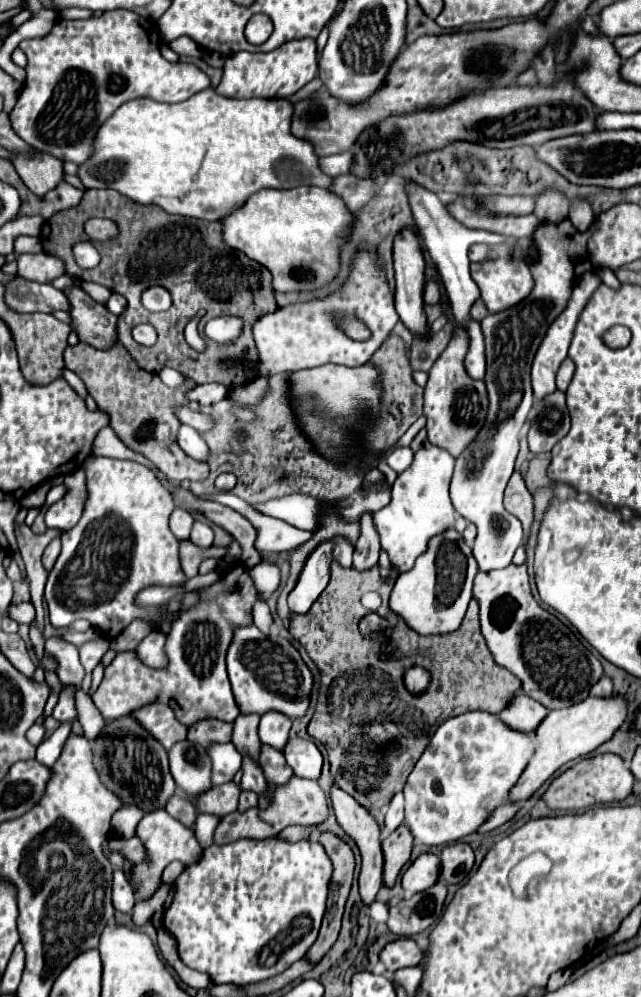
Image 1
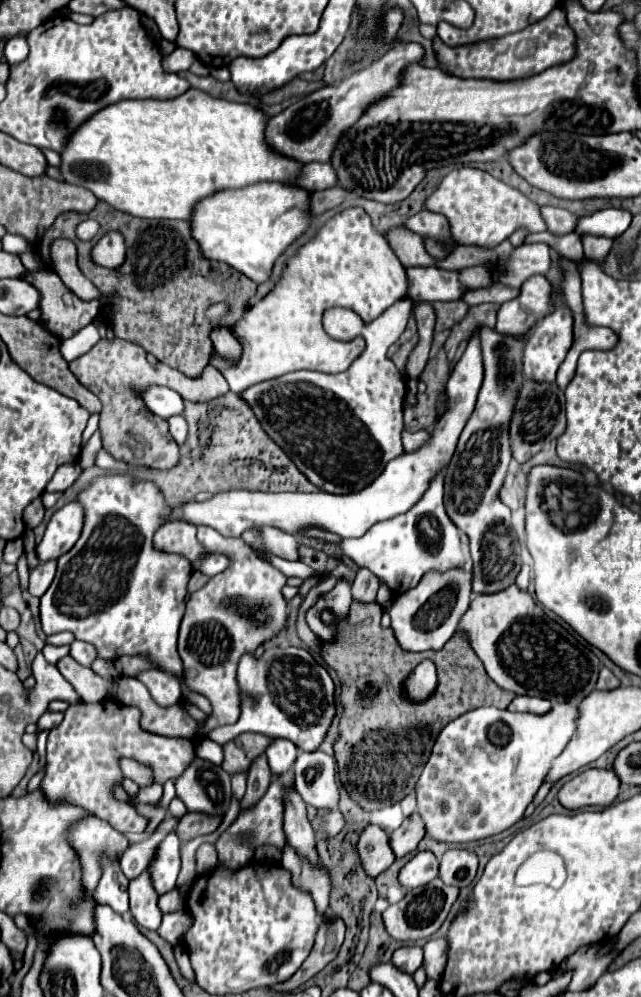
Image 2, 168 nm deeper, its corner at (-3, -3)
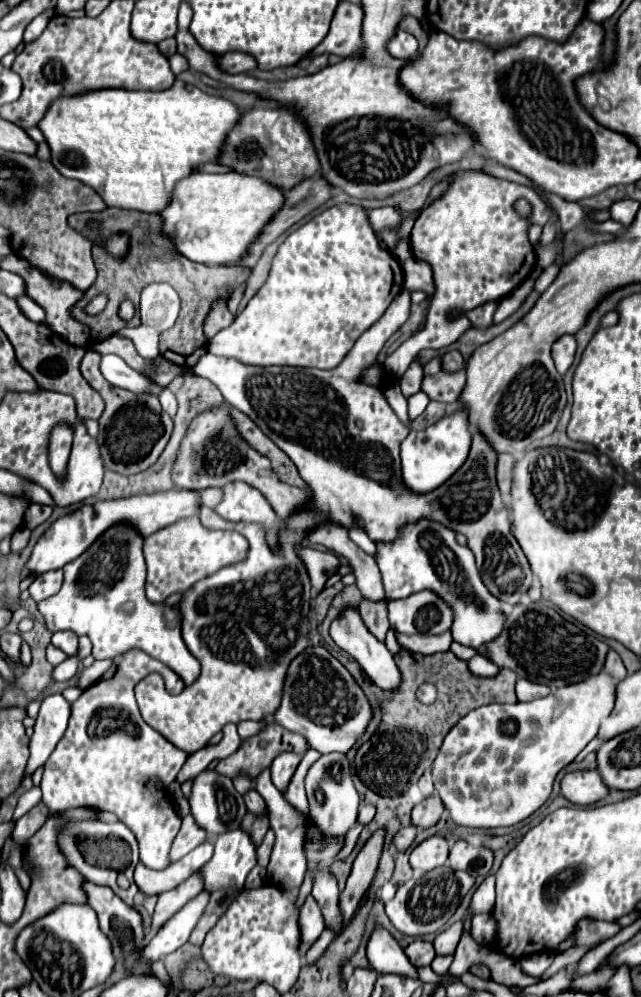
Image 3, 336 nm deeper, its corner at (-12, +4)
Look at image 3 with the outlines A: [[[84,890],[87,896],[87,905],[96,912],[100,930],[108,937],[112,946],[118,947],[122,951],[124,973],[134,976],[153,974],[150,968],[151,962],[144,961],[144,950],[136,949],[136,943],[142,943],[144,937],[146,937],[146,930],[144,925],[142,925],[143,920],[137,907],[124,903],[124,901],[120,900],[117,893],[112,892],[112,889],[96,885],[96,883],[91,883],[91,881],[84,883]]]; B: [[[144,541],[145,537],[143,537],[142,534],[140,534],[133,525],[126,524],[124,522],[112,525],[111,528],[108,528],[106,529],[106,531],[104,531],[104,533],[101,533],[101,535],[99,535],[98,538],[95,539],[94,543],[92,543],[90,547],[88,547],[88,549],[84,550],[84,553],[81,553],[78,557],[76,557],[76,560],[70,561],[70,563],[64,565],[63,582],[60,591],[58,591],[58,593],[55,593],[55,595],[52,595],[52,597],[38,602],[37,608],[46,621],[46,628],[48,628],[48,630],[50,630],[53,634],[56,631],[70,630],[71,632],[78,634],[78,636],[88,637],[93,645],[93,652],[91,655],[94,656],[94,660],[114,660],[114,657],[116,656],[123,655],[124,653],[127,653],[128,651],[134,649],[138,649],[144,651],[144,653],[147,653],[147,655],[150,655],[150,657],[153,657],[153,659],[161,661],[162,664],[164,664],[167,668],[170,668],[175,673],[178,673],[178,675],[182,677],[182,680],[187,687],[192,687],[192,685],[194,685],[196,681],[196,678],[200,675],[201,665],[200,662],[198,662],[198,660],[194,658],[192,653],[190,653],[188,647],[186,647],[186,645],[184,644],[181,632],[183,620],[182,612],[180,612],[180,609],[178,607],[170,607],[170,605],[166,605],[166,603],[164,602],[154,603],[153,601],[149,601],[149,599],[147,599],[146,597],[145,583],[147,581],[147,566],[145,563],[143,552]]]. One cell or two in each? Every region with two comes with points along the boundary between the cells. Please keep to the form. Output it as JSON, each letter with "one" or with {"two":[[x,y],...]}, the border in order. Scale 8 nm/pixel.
{"A":"one","B":"one"}

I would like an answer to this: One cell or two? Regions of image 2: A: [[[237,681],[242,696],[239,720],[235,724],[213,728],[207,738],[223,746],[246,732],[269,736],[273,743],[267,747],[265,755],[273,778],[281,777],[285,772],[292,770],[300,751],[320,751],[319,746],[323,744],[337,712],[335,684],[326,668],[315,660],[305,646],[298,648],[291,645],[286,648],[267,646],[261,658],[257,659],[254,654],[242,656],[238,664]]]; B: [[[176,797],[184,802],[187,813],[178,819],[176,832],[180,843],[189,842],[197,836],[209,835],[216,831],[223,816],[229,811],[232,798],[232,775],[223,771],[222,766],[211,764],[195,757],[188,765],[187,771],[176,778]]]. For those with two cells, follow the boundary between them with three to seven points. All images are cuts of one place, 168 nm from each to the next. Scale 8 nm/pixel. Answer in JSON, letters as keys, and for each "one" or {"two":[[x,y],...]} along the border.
{"A":{"two":[[273,739],[289,739],[300,750]]},"B":{"two":[[187,813],[194,811],[221,819]]}}

